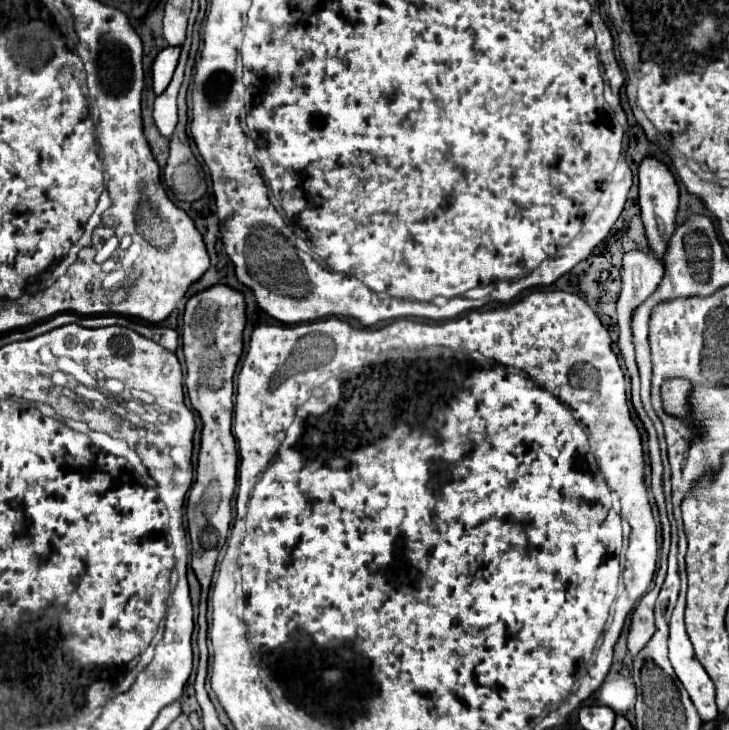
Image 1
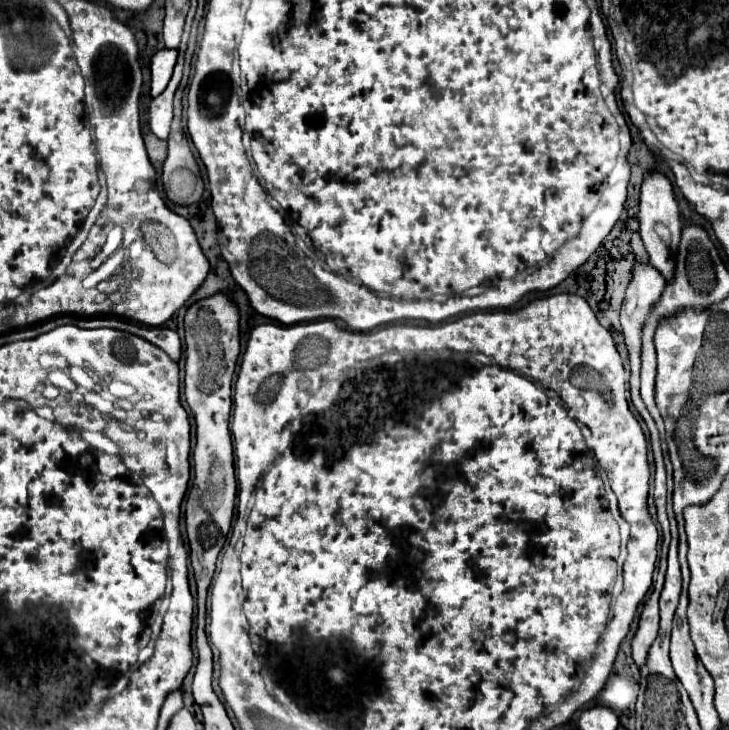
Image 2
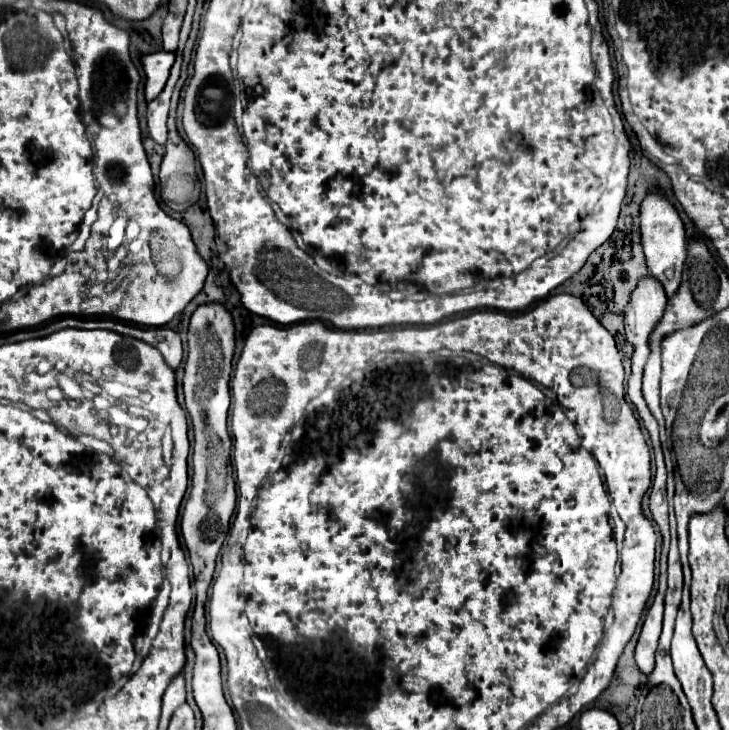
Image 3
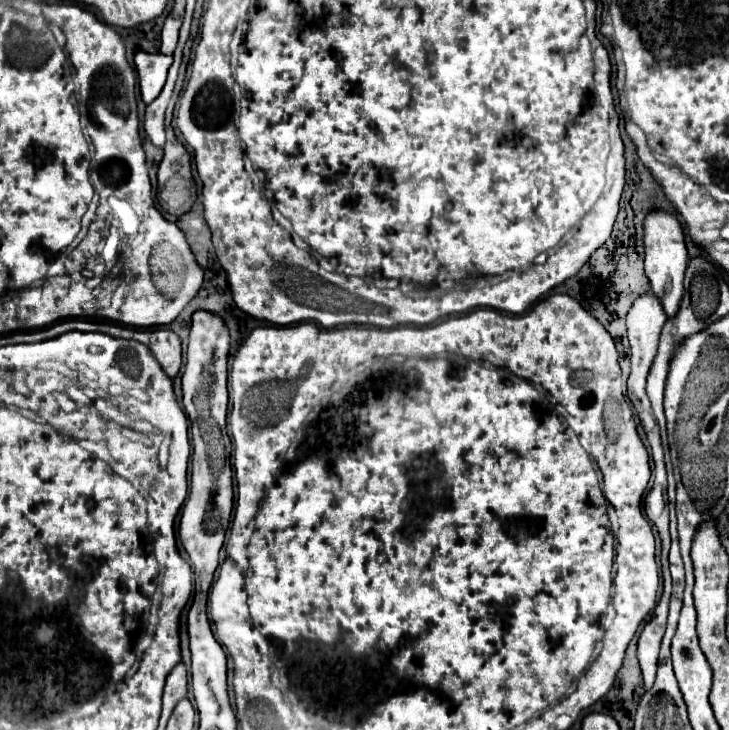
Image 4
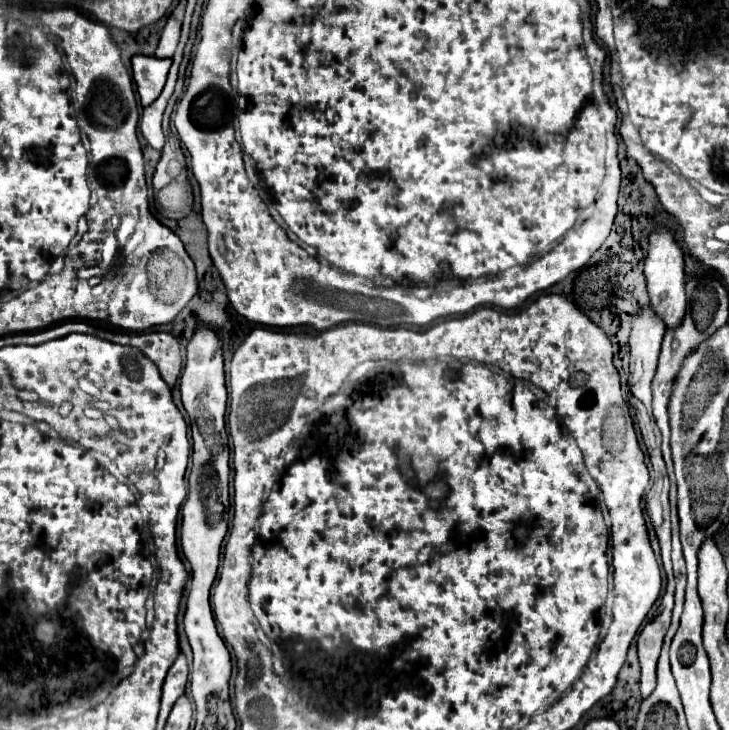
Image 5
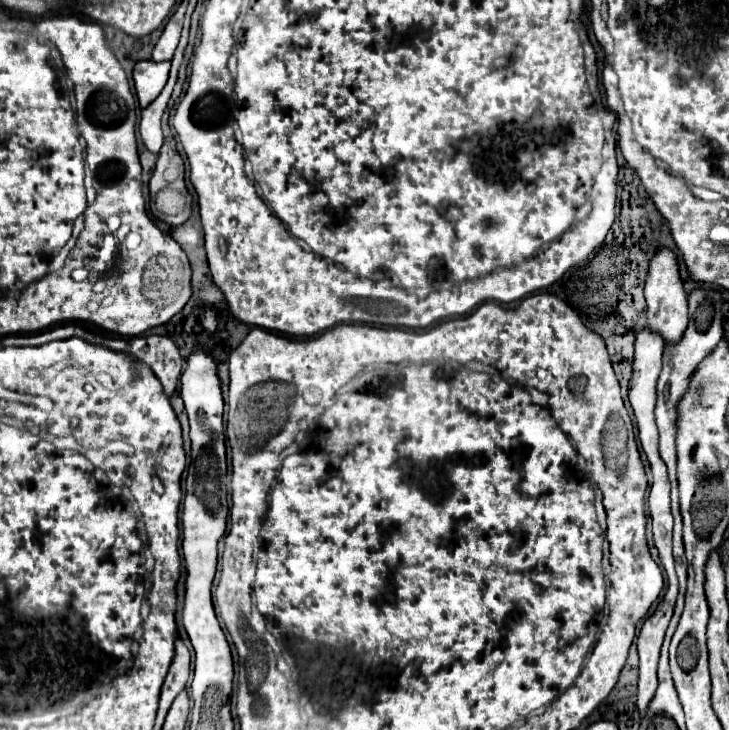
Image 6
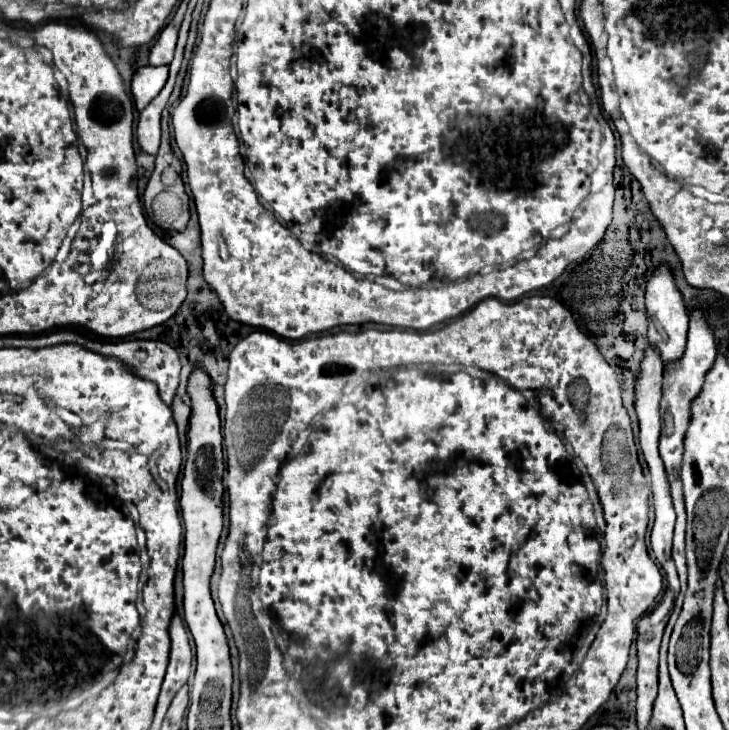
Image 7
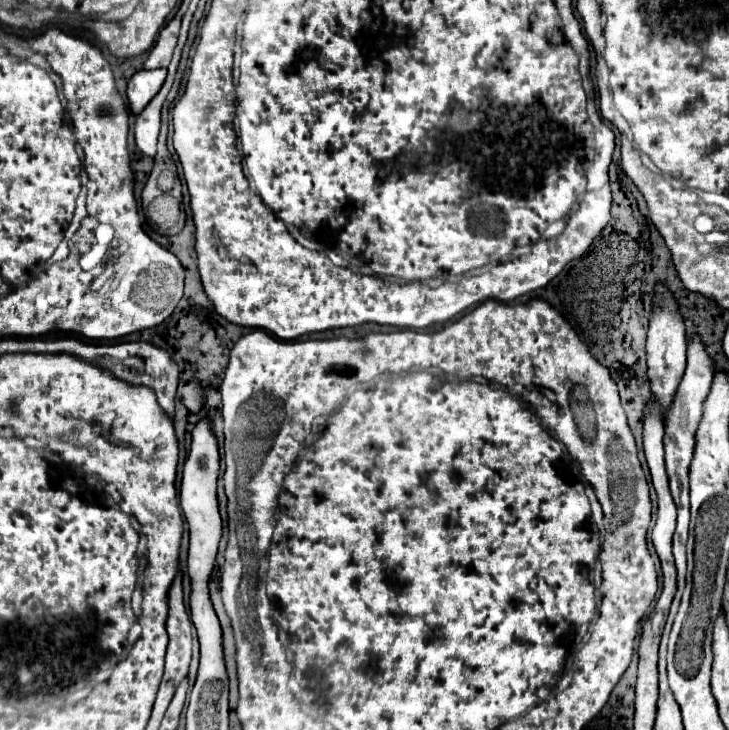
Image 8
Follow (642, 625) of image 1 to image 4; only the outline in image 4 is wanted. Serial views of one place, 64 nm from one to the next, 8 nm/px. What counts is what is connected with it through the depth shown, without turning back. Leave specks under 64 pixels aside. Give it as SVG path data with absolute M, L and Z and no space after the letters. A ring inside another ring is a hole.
M662 554L662 568L666 574L666 588L660 602L654 608L654 618L646 622L644 630L638 638L638 660L644 676L644 690L652 688L656 678L656 662L662 636L666 632L666 618L668 618L668 602L670 602L670 576L668 576L668 554Z

